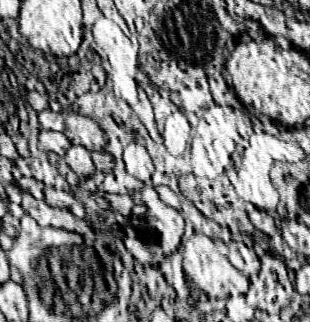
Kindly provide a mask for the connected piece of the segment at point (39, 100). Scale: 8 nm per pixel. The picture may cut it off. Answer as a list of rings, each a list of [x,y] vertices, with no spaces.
[[[28,91],[26,99],[31,107],[38,113],[49,107],[49,97],[46,93],[40,94],[37,91]]]

